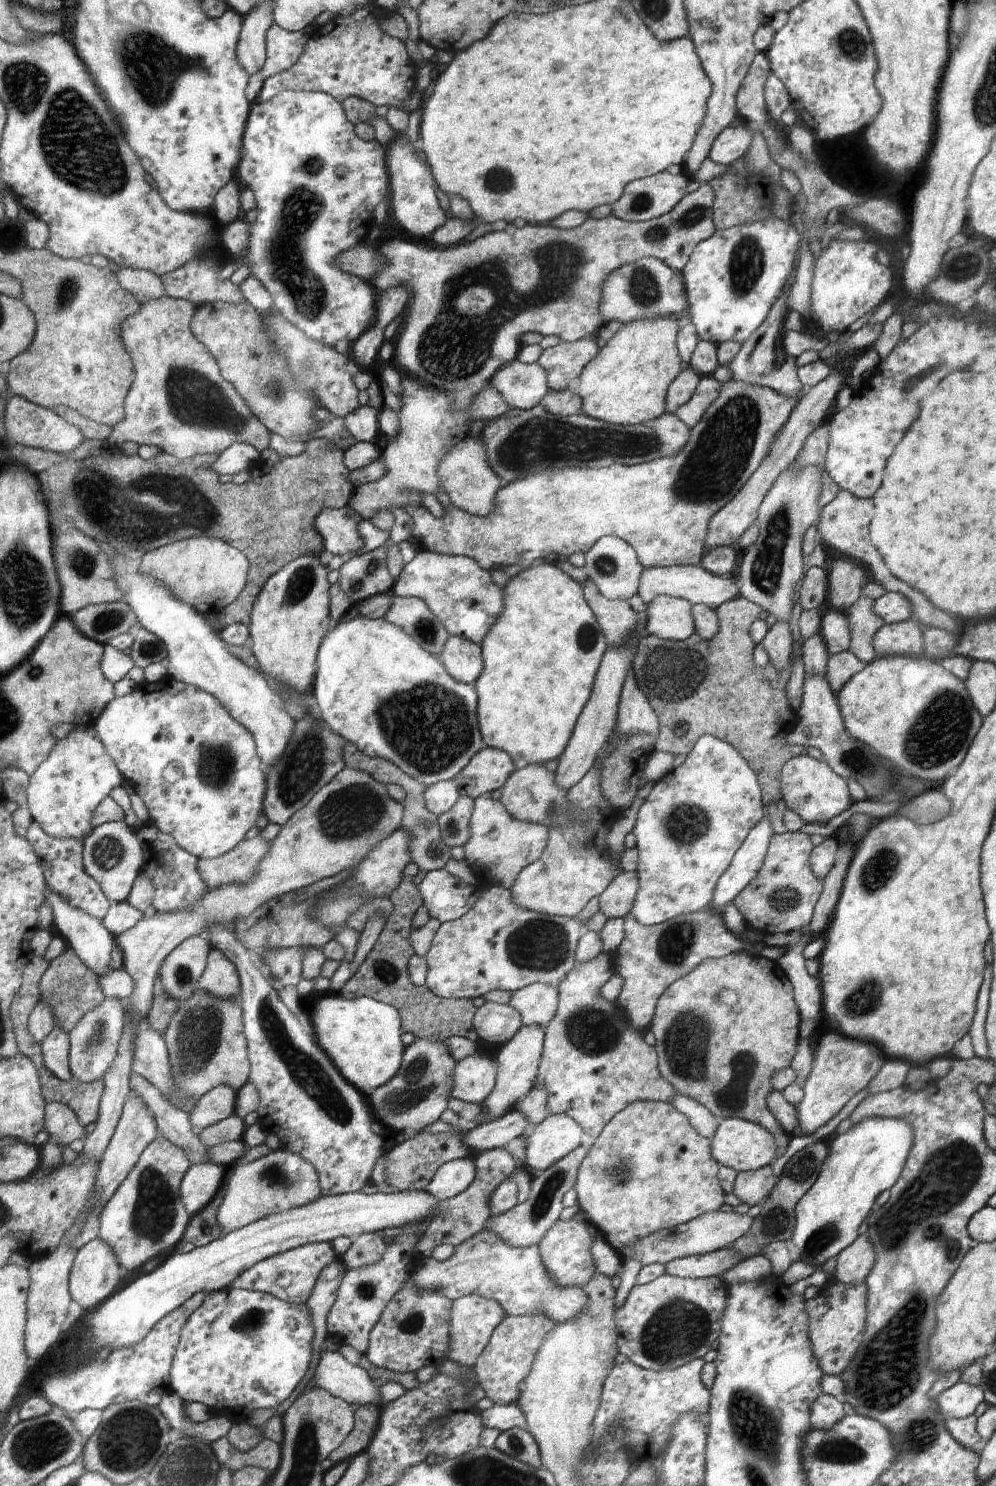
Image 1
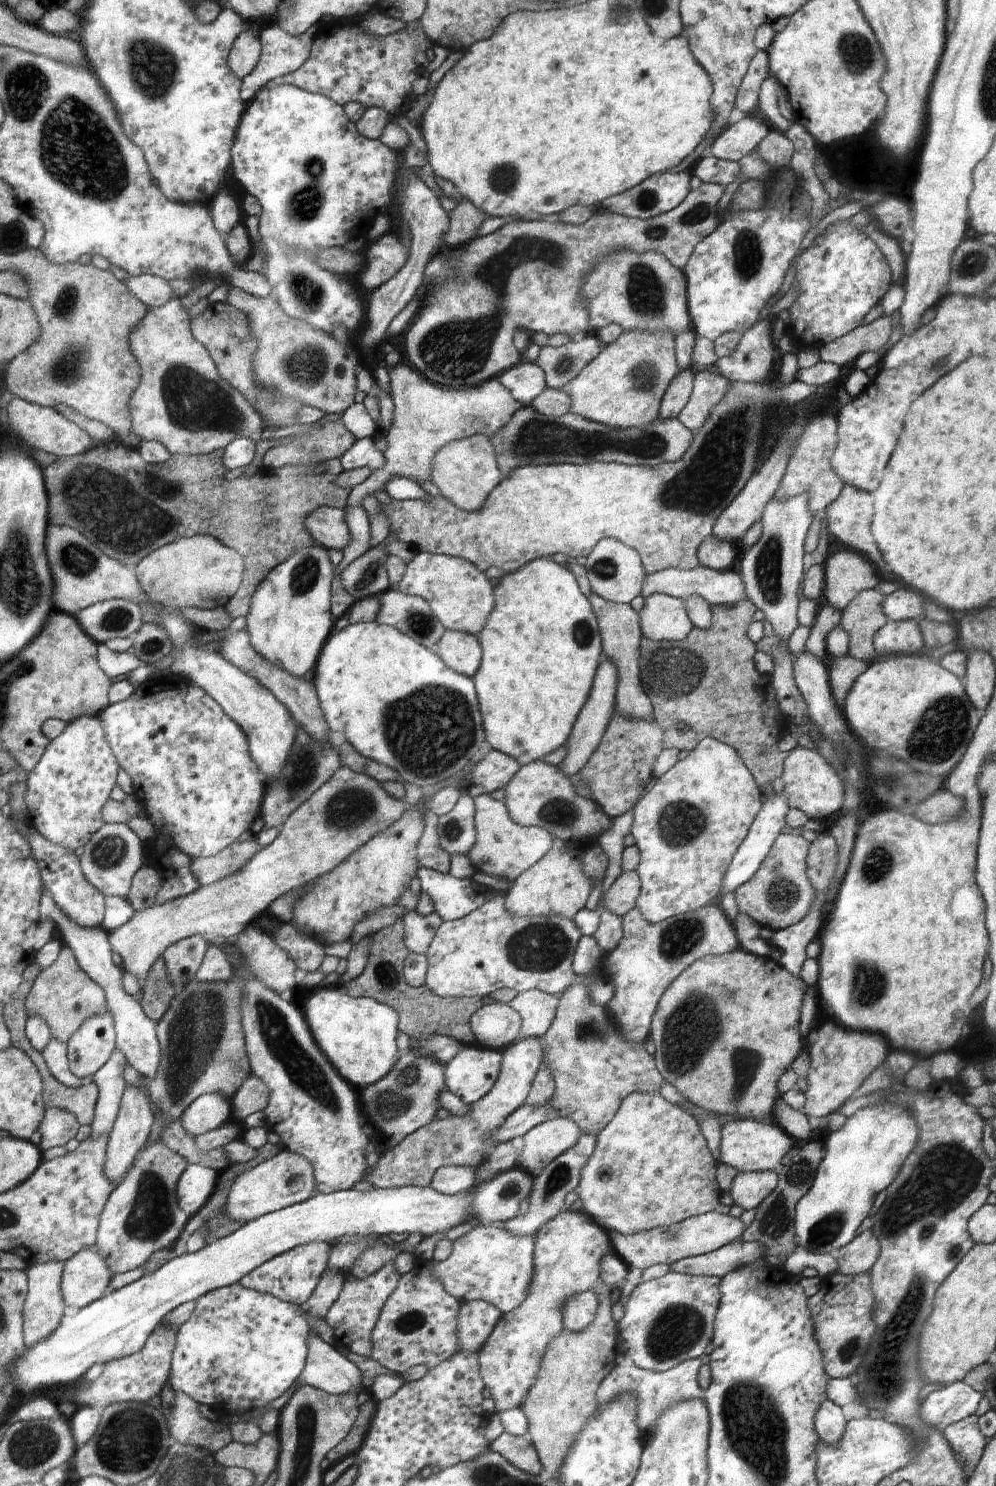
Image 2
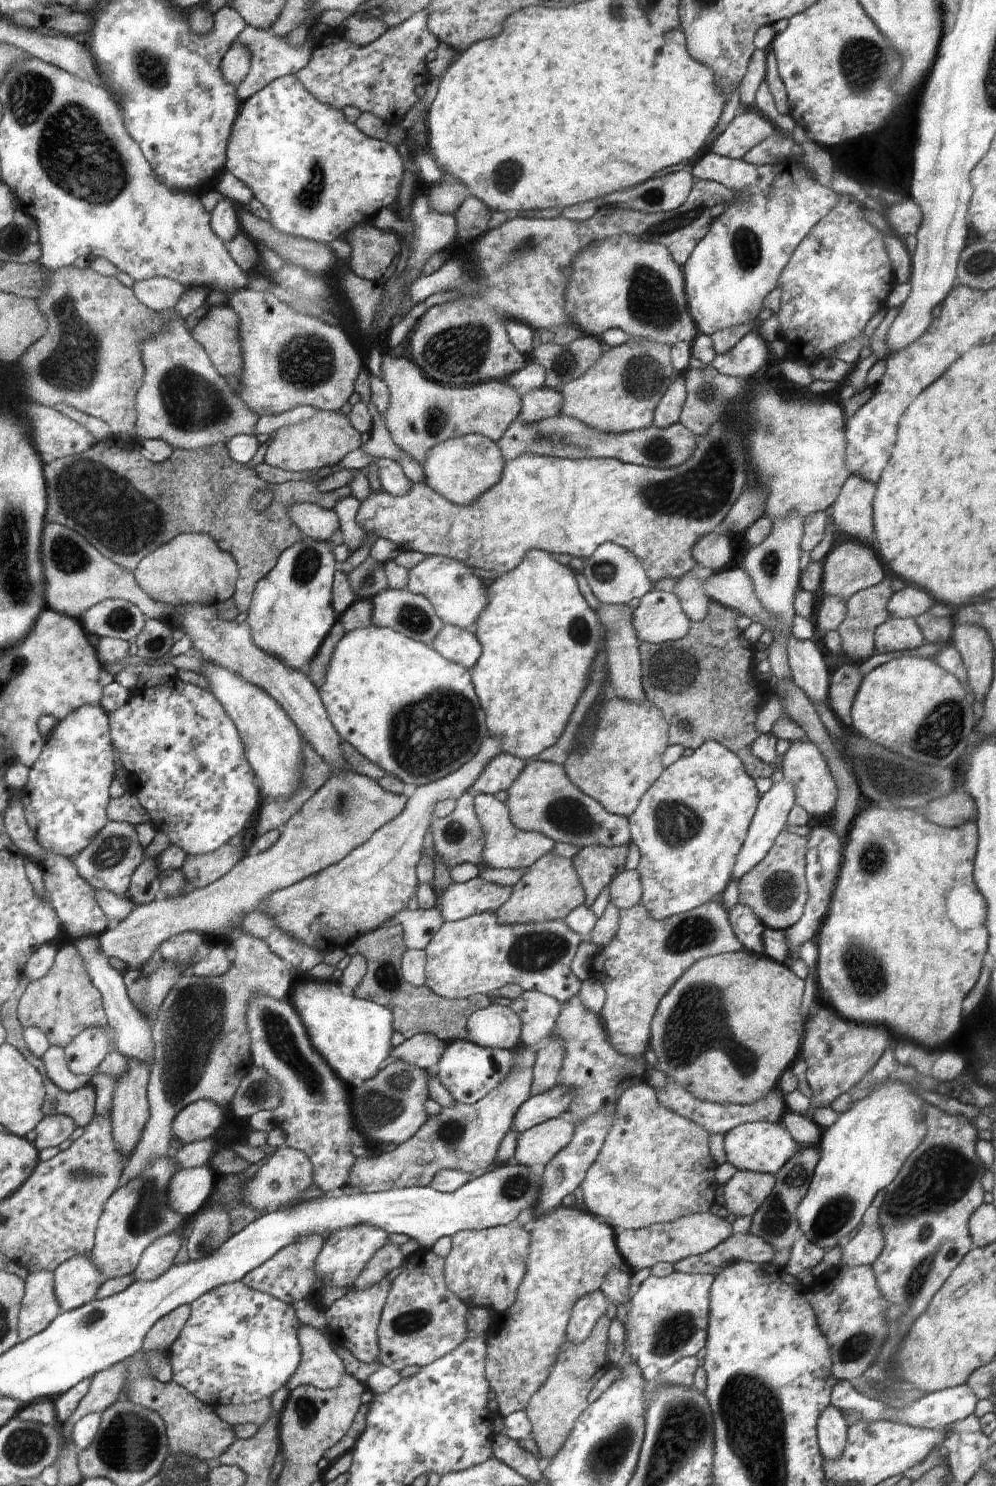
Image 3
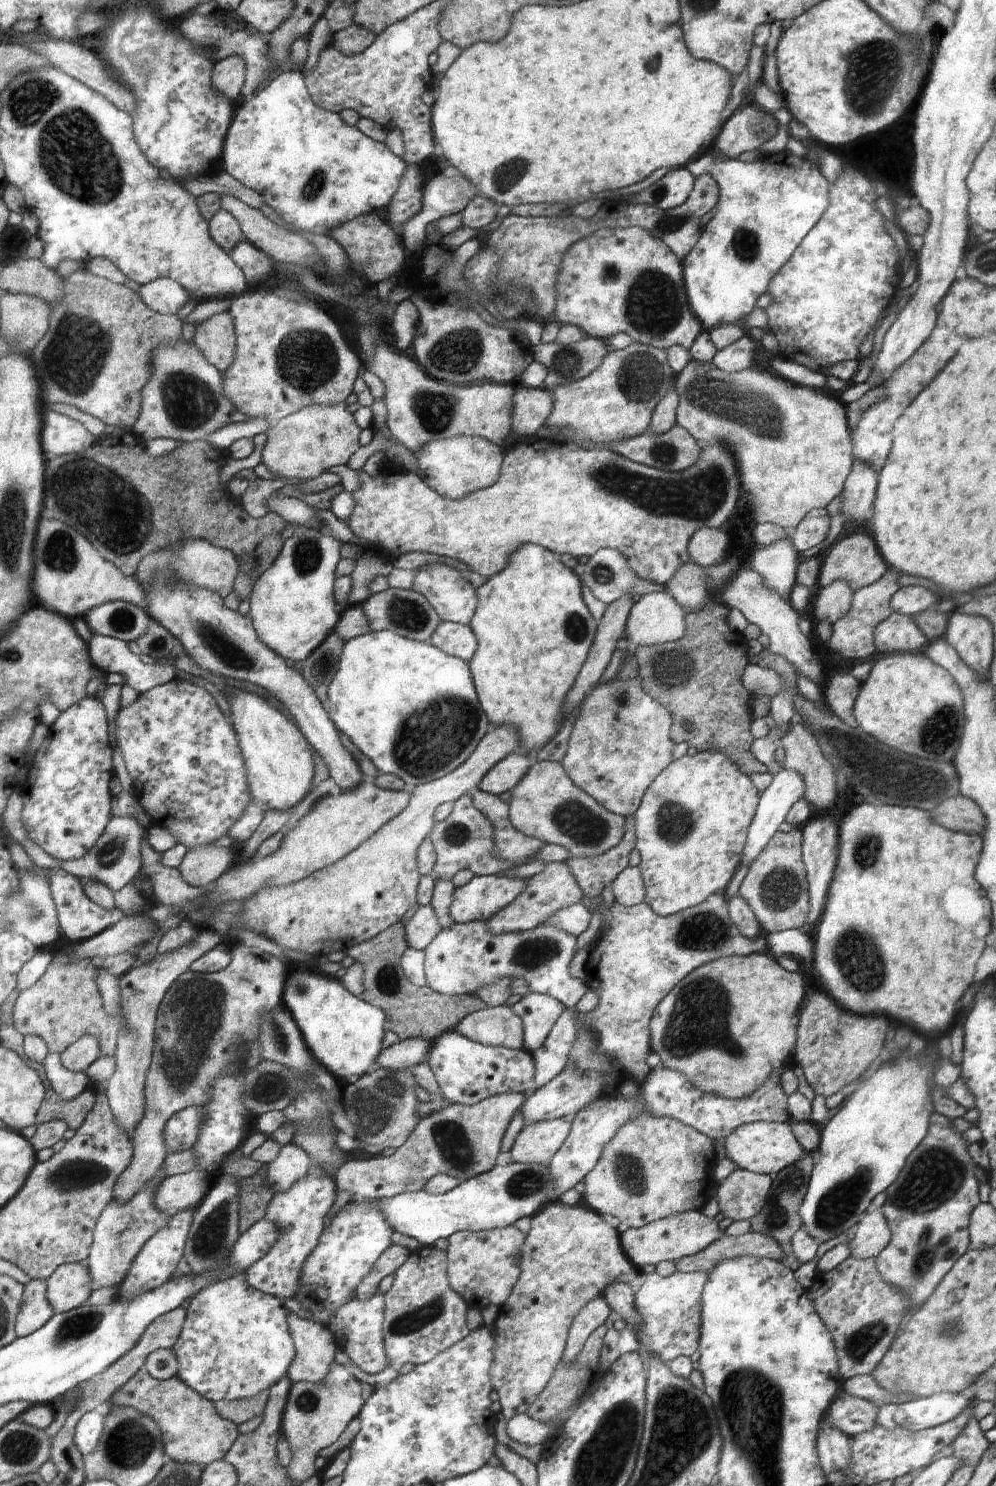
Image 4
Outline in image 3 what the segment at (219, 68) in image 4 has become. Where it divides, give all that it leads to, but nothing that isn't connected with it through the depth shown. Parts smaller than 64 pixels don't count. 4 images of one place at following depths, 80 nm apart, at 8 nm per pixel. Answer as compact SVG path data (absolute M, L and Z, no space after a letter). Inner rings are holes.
M234 42L221 60L222 80L232 86L240 86L252 68L252 55L247 46Z

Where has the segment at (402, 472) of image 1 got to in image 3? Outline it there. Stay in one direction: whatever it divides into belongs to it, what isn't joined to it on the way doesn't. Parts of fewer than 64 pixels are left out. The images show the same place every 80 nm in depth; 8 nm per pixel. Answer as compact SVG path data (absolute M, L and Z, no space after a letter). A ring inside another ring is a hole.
M389 352L381 355L380 371L381 379L389 388L384 424L396 446L422 466L429 450L449 439L478 433L498 442L520 414L520 394L505 381L482 381L467 387L453 387L424 378L414 362L390 356Z

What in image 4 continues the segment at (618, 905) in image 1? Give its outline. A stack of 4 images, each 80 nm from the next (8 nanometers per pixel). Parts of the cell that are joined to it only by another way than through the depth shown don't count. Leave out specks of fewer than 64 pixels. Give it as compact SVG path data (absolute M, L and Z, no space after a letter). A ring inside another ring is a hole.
M629 865L609 885L613 890L614 899L622 906L632 907L645 901L645 882L640 867Z

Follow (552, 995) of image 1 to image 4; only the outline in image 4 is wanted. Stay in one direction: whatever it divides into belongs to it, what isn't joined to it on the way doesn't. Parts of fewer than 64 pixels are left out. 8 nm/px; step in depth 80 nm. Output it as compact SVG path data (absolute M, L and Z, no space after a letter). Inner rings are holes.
M529 991L511 1010L523 1023L523 1049L532 1054L545 1045L565 1006L552 996Z

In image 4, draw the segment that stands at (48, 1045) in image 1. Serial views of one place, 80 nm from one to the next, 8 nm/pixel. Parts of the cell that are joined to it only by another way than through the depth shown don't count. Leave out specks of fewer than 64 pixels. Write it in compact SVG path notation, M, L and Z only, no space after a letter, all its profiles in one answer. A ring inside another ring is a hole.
M48 1052L43 1061L46 1078L50 1086L62 1096L62 1098L77 1098L78 1094L92 1088L92 1082L85 1073L74 1073L65 1067L61 1054Z

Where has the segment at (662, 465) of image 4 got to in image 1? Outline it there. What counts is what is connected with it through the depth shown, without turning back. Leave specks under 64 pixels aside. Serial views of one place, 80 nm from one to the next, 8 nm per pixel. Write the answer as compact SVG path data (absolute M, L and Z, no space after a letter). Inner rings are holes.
M684 366L681 375L669 387L666 413L640 425L618 425L583 413L557 416L544 404L538 404L530 410L506 410L503 417L492 418L477 437L486 446L486 462L506 486L522 478L525 472L536 474L560 468L600 468L616 463L638 465L653 462L662 456L676 456L689 442L690 428L674 412L692 398L699 383L700 375L690 366Z

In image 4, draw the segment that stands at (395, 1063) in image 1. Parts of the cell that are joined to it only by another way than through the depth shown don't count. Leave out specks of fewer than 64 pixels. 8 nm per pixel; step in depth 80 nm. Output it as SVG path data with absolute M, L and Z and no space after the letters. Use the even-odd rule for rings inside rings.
M289 970L289 982L281 1005L297 1020L316 1060L343 1084L364 1076L385 1050L382 1038L389 1016L381 1007L372 1006L348 992L334 976L318 978L318 972L314 970Z

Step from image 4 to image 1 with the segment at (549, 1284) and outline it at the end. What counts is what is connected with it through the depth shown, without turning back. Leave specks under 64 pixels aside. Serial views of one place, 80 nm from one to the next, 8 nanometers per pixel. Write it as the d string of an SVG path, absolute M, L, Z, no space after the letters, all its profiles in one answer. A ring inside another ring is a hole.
M576 1217L570 1220L558 1221L552 1229L546 1232L545 1240L538 1244L538 1251L541 1252L542 1262L546 1264L548 1274L554 1278L558 1286L584 1286L594 1277L596 1266L593 1254L590 1254L594 1238L586 1230L582 1222L577 1222ZM526 1314L510 1316L497 1327L492 1340L474 1366L475 1378L478 1378L486 1397L494 1405L516 1404L518 1398L521 1398L523 1383L533 1369L534 1358L537 1358L542 1342L556 1328L556 1324L544 1314Z

